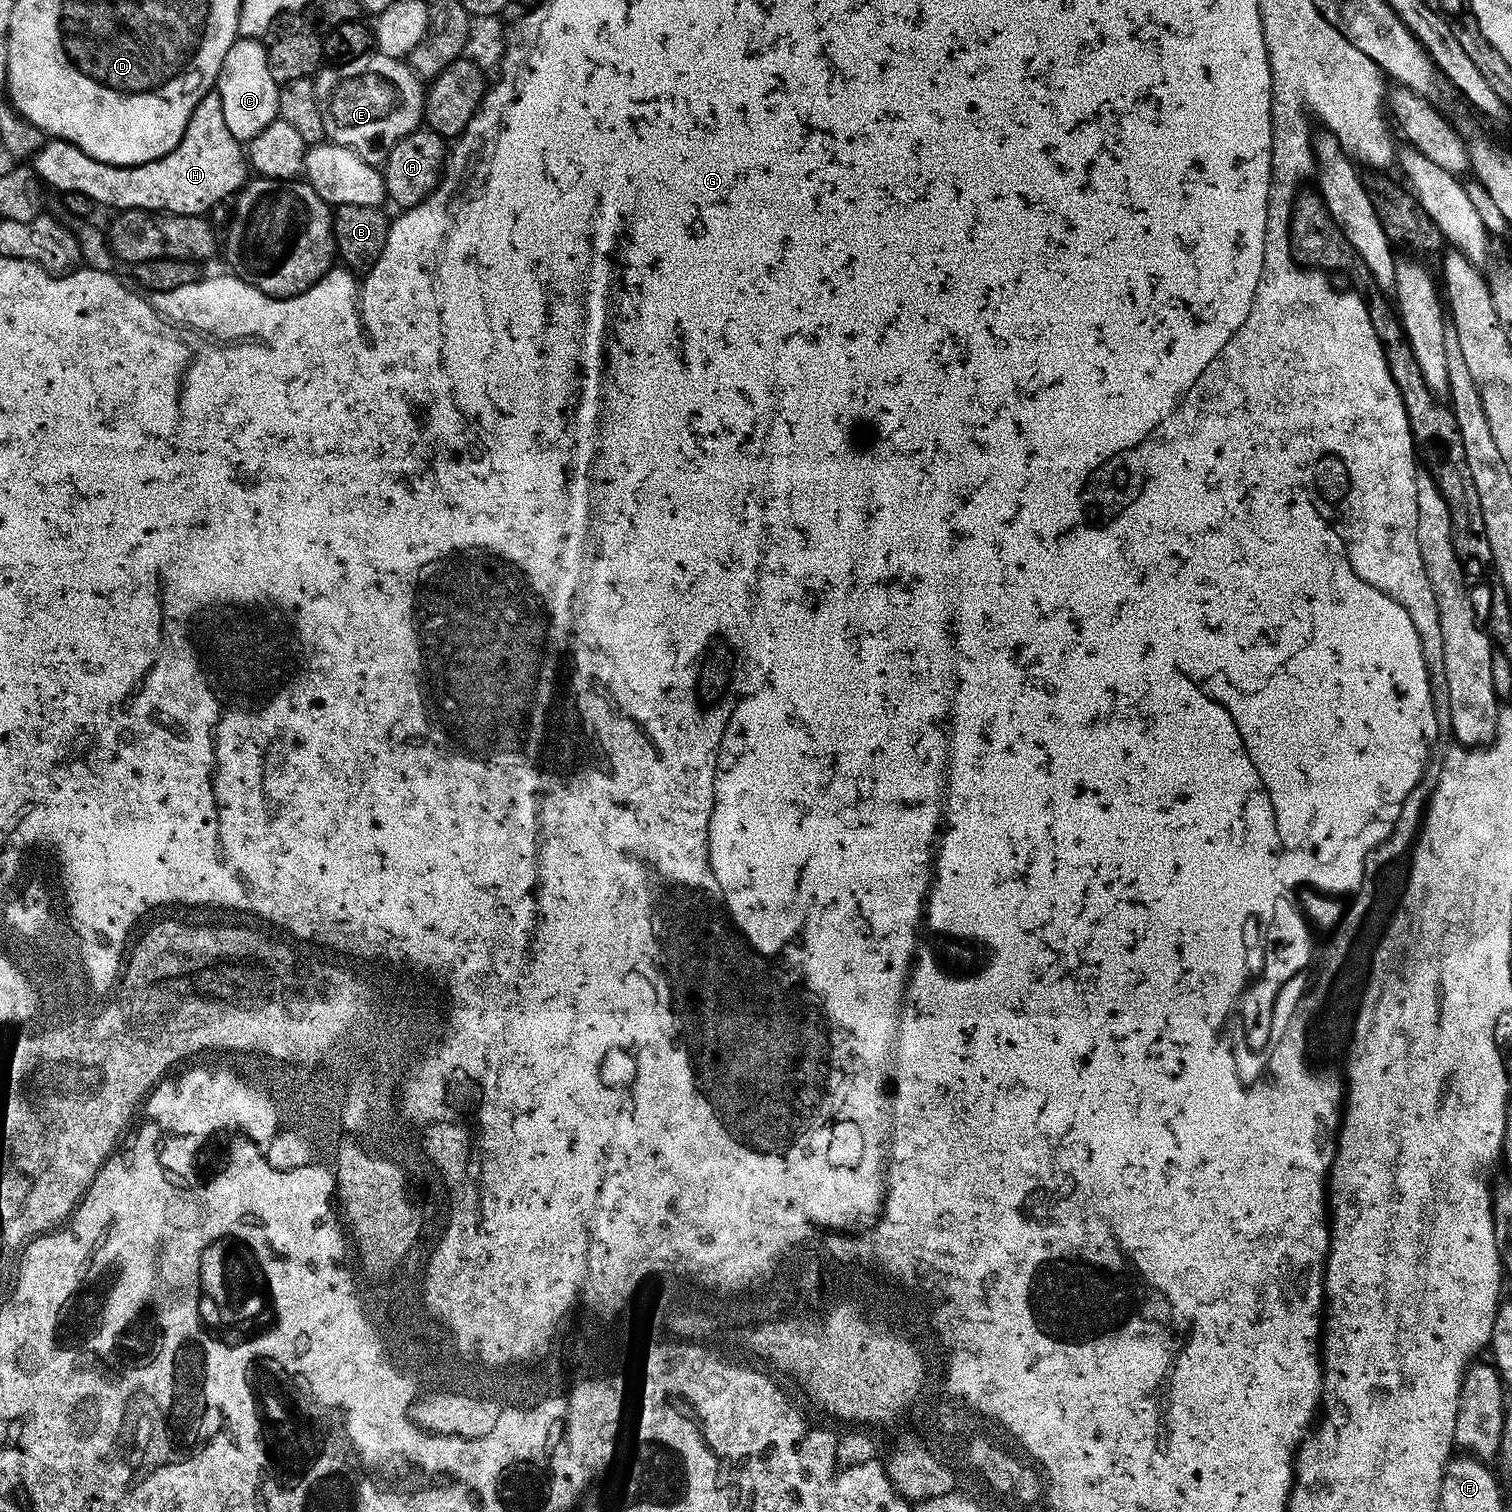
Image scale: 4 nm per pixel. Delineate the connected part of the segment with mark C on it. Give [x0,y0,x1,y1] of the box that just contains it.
[214,38,280,140]

